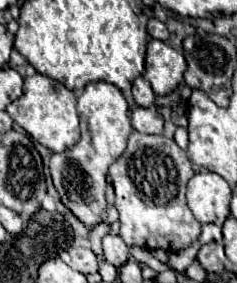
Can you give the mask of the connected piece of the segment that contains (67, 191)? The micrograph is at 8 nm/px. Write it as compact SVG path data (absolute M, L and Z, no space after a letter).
M97 81L89 83L83 93L77 97L77 111L81 117L81 141L63 153L51 157L49 169L55 183L55 189L61 195L61 201L87 225L93 227L105 217L105 189L107 189L107 169L121 157L127 147L127 137L133 131L129 121L129 105L121 91L107 83Z

